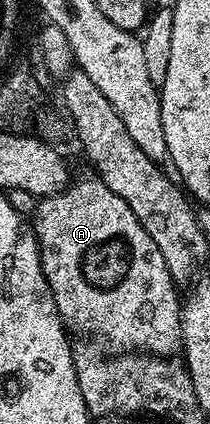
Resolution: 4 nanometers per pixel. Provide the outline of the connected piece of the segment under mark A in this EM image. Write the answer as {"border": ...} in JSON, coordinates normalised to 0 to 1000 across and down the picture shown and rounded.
{"border":[[[452,413],[395,417],[381,427],[371,420],[343,425],[338,434],[314,446],[290,448],[286,455],[200,467],[167,486],[157,538],[167,559],[186,568],[186,599],[195,601],[205,646],[233,667],[233,686],[252,686],[252,705],[271,715],[271,733],[324,778],[352,781],[362,776],[376,785],[438,785],[452,795],[495,795],[548,821],[533,823],[548,828],[657,828],[748,842],[829,844],[867,825],[862,691],[833,684],[848,682],[843,665],[805,649],[805,630],[786,620],[786,601],[767,601],[767,592],[748,592],[748,573],[729,573],[729,564],[710,564],[710,545],[690,545],[690,535],[671,535],[671,526],[652,526],[652,507],[633,507],[633,498],[614,498],[614,479],[595,479],[595,469],[576,469],[576,460],[538,460],[538,450],[519,450],[519,441],[500,436],[490,425],[476,425]]]}

